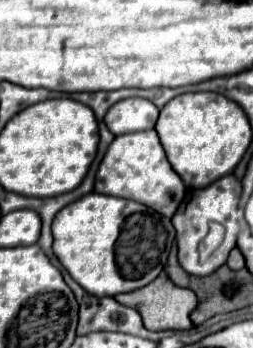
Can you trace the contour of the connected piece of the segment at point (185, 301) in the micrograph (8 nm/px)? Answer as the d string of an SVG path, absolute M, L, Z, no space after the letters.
M163 271L163 275L159 275L159 279L155 279L155 283L149 283L147 287L141 287L139 291L115 295L115 299L117 299L121 305L125 305L125 307L137 309L139 315L143 317L143 325L145 325L149 331L167 331L167 329L187 331L187 329L193 327L193 323L191 323L191 313L193 313L195 307L197 307L197 297L195 297L195 293L189 291L189 289L177 287L177 285L167 277L165 271Z

